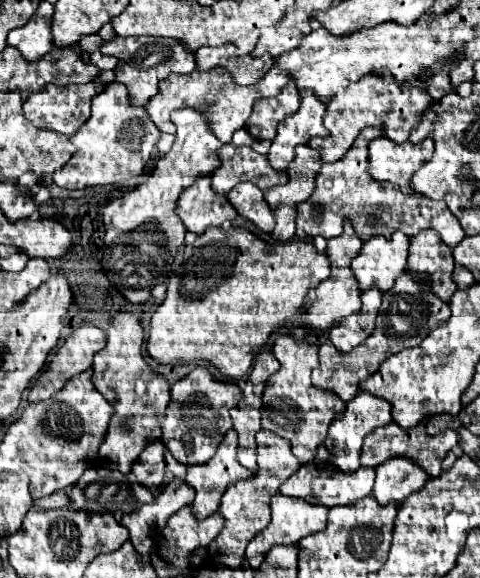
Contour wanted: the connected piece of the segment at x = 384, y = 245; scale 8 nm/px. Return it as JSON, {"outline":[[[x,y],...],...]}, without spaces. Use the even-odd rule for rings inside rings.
{"outline":[[[394,231],[392,239],[368,239],[352,263],[360,291],[376,285],[382,293],[386,293],[390,287],[394,287],[394,279],[406,271],[408,245],[410,239],[402,235],[402,231]]]}

